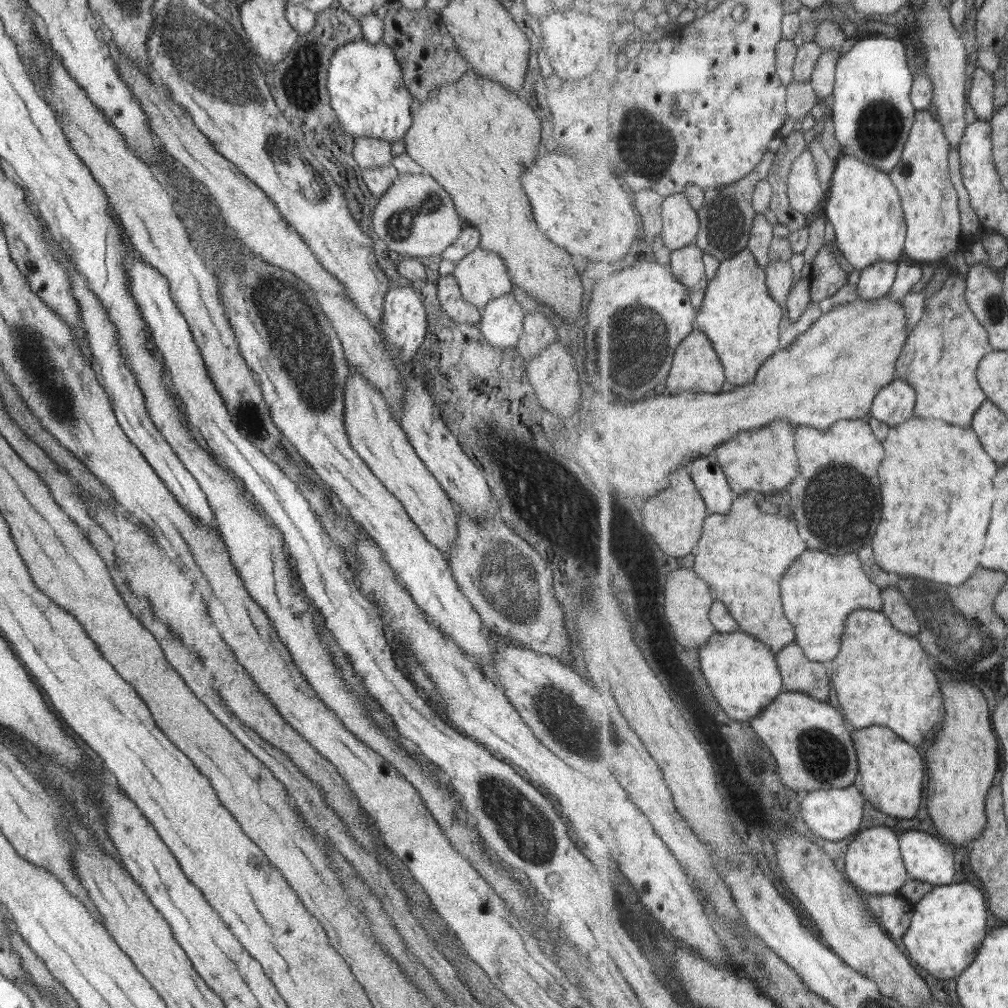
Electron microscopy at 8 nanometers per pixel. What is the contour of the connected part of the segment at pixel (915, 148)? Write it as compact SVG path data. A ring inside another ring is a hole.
M919 109L917 124L907 144L902 162L890 173L903 196L909 222L907 253L914 259L934 261L957 253L962 242L963 212L960 193L953 179L953 144L942 125L929 109Z

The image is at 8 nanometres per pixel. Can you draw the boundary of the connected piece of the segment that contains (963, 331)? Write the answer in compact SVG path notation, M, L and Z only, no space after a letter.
M953 266L952 276L948 278L946 286L929 298L926 317L910 336L901 363L898 364L899 378L910 382L918 390L917 416L942 418L960 426L972 426L978 411L989 402L989 393L982 387L980 381L979 368L986 356L997 350L991 340L990 332L980 321L968 300L968 288L968 279L959 274Z

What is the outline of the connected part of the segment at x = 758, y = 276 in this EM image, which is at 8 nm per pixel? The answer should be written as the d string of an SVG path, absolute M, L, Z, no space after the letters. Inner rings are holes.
M748 248L721 263L717 275L711 280L706 303L699 310L698 327L712 336L734 385L747 385L758 380L762 367L781 352L784 306L774 297L768 277L767 267Z

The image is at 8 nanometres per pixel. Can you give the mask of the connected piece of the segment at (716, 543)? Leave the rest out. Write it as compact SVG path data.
M782 489L774 493L748 491L737 498L732 512L728 514L712 513L707 520L706 534L698 548L700 552L696 556L698 574L704 580L708 580L716 592L718 592L718 584L720 584L720 600L730 602L730 610L742 624L743 630L766 641L778 653L798 640L796 625L788 616L784 598L782 598L782 580L784 580L786 572L790 570L790 566L804 552L811 549L800 534L798 520L792 514L788 514L790 504L786 500L792 500L792 493L789 489Z

